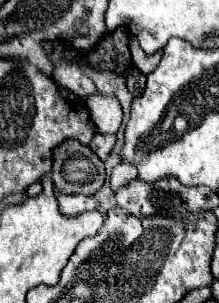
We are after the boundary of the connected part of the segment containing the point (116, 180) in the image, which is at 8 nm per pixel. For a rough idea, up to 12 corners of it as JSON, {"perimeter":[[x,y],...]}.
{"perimeter":[[117,164],[110,176],[113,193],[137,178],[135,166]]}

